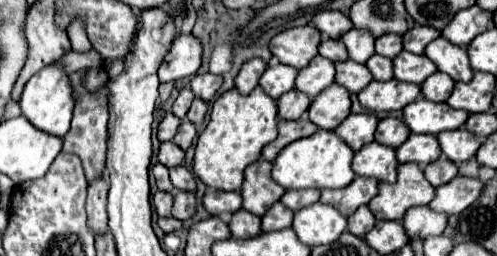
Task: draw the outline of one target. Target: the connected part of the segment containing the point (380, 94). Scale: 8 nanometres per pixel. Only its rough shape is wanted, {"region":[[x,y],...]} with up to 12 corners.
{"region":[[373,80],[359,92],[363,108],[403,110],[419,84]]}

